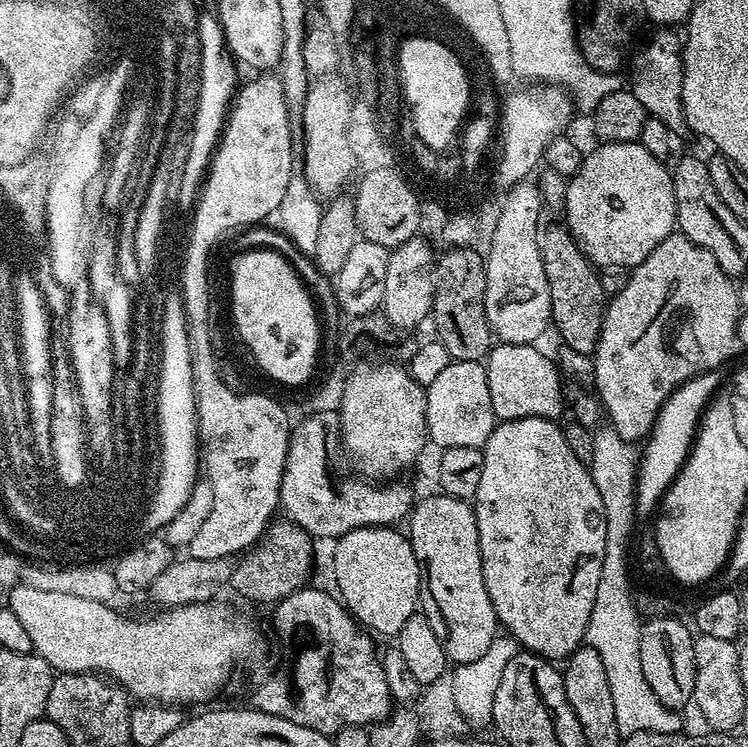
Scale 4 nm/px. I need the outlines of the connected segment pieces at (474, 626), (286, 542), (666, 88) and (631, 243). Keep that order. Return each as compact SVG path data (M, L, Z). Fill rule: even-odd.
M435 494L417 503L407 517L406 535L412 544L414 558L418 558L420 567L420 602L424 617L430 622L442 650L448 655L453 665L473 662L489 650L490 644L498 635L496 611L486 594L486 578L482 578L482 554L478 546L478 522L476 509L467 500L453 496Z
M287 518L277 519L264 529L264 535L243 557L245 560L233 567L231 591L236 591L242 599L253 600L256 604L279 604L309 583L308 575L312 572L312 544L313 537L306 530L302 530Z
M670 28L657 29L633 58L631 55L628 89L636 96L636 100L642 103L648 116L658 118L665 122L670 130L682 134L687 131L681 98L683 47L681 37L673 32L675 31Z
M638 142L597 147L567 181L562 205L566 227L597 269L631 270L676 228L672 174L665 161L654 158Z

